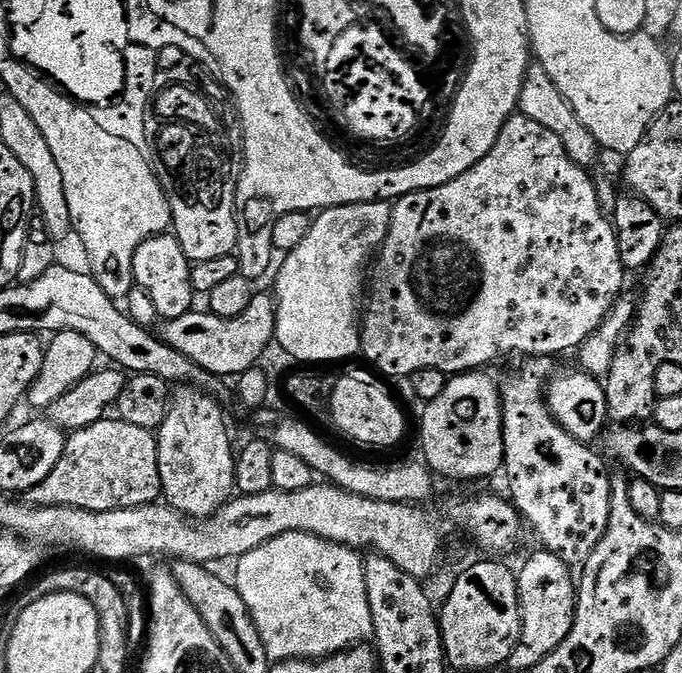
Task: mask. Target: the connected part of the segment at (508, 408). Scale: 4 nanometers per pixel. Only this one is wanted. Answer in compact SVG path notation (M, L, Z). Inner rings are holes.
M522 374L503 378L499 395L503 401L504 472L511 490L509 499L523 521L546 537L541 546L570 568L585 567L590 542L575 534L578 524L593 508L600 512L611 507L612 482L600 456L593 456L583 441L572 437L548 412L543 387Z

